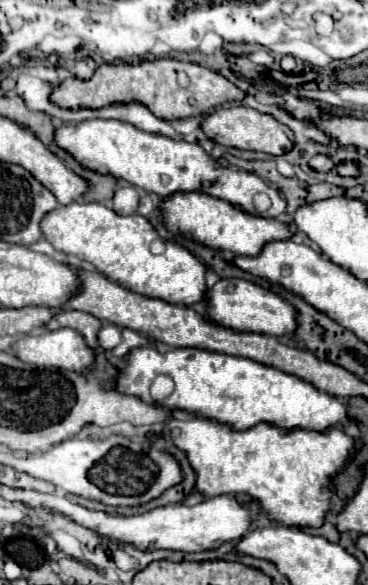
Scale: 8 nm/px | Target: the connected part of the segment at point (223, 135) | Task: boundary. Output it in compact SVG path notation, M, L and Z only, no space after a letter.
M220 106L214 112L208 114L208 118L202 120L200 128L204 130L204 134L222 144L222 146L232 146L232 148L240 148L240 150L256 150L256 152L266 152L266 154L286 154L292 144L294 144L294 132L280 124L276 118L262 114L254 108L246 108L246 106Z

